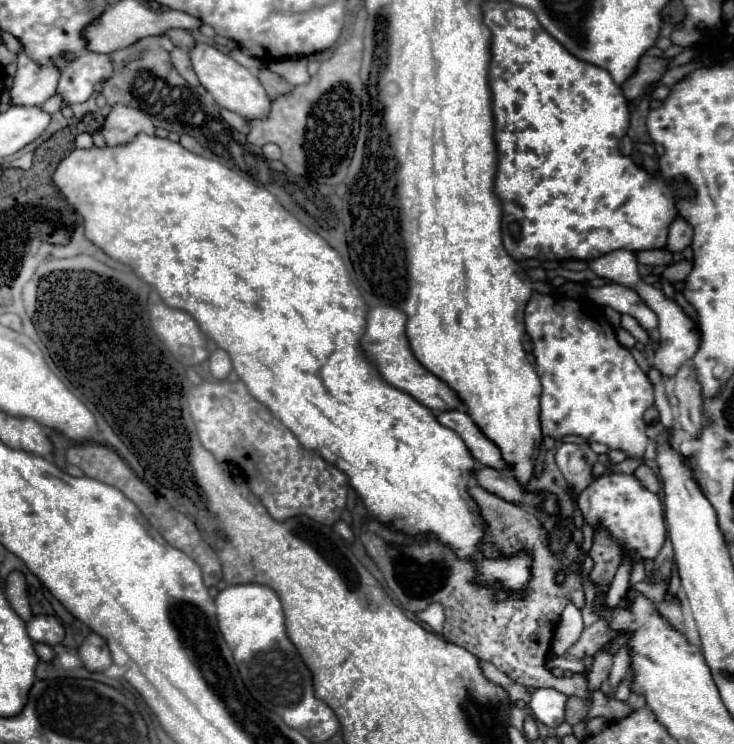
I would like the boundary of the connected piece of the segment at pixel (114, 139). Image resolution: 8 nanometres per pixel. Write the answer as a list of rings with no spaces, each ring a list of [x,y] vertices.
[[[114,105],[106,115],[102,135],[106,145],[122,145],[134,139],[138,133],[154,135],[154,125],[140,109],[130,109],[126,105]]]

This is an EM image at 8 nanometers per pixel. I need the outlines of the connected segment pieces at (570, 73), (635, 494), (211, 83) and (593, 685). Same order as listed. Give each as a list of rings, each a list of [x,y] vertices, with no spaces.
[[[484,1],[482,3],[482,13],[484,13],[484,23],[492,33],[492,43],[490,43],[490,91],[492,91],[492,113],[494,113],[494,139],[496,139],[496,149],[498,149],[498,171],[496,171],[496,183],[494,191],[496,197],[500,199],[502,205],[502,243],[504,249],[508,251],[510,257],[522,261],[526,257],[536,257],[542,261],[562,261],[562,259],[582,259],[582,261],[592,261],[594,257],[602,257],[610,251],[616,249],[628,249],[628,251],[644,251],[644,249],[664,249],[666,247],[666,235],[668,235],[668,225],[676,217],[676,193],[680,195],[692,195],[690,187],[686,185],[676,185],[668,187],[664,179],[650,177],[644,169],[634,165],[630,157],[624,157],[618,149],[618,139],[624,137],[624,131],[628,131],[628,99],[622,97],[622,87],[614,83],[610,73],[606,69],[600,69],[596,65],[584,63],[570,55],[554,37],[550,37],[534,13],[526,7],[514,5],[510,1]]]
[[[610,473],[594,479],[578,497],[576,505],[584,515],[584,521],[592,527],[602,527],[612,533],[614,541],[626,549],[632,563],[656,559],[666,541],[666,519],[662,499],[648,491],[634,475]]]
[[[196,43],[190,49],[190,61],[192,61],[194,73],[198,75],[202,87],[214,97],[214,101],[220,107],[230,109],[244,119],[256,119],[256,117],[266,117],[268,115],[270,99],[268,99],[262,83],[258,81],[258,77],[252,71],[242,67],[228,53],[220,51],[214,45],[208,45],[208,43]]]
[[[600,649],[596,655],[594,655],[594,661],[592,661],[592,669],[588,673],[588,681],[590,681],[590,689],[598,689],[600,683],[608,677],[610,669],[612,669],[612,659],[614,655],[606,649]]]

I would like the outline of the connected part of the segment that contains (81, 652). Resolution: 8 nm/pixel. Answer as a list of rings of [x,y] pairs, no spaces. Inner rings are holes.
[[[90,633],[84,639],[84,643],[78,649],[78,657],[82,659],[84,667],[90,671],[104,671],[112,665],[112,657],[106,647],[106,641],[96,633]]]

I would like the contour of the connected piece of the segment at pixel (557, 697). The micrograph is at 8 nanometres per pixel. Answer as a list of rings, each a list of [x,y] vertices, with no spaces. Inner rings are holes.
[[[534,689],[530,701],[532,715],[548,727],[558,727],[560,723],[564,723],[566,699],[568,697],[556,689]]]

